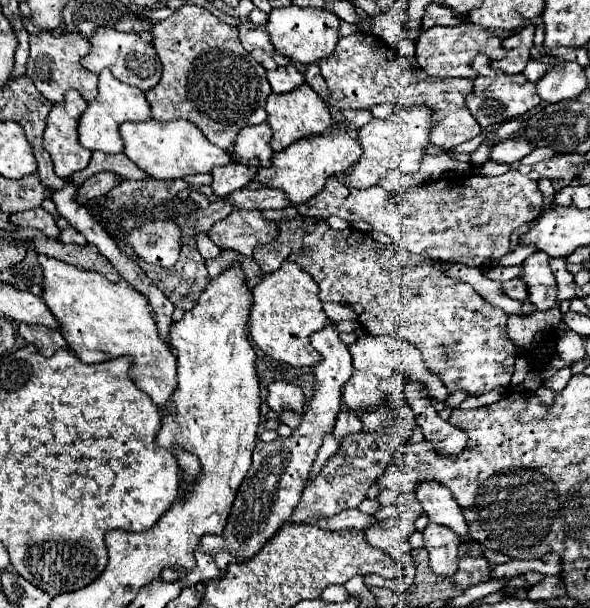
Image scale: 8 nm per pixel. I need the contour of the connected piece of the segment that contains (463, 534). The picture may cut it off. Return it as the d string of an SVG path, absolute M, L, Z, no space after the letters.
M421 482L415 494L423 510L427 512L429 522L443 524L459 534L459 538L469 540L469 526L463 518L463 512L459 510L459 504L451 498L451 492L447 492L445 486L437 482Z

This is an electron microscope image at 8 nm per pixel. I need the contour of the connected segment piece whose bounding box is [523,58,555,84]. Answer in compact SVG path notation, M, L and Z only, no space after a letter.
M531 58L529 64L527 64L525 70L523 70L523 76L525 76L529 82L535 84L539 78L543 78L543 74L547 74L547 70L553 70L553 68L555 68L555 64L547 64L547 62L541 62L541 60Z

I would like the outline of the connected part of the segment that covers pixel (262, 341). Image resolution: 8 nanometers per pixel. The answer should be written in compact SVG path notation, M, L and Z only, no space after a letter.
M283 262L279 270L267 274L261 284L253 288L253 308L249 318L251 340L271 358L289 366L315 366L321 354L311 346L309 336L323 328L329 318L319 300L319 288L311 274L301 270L295 262Z

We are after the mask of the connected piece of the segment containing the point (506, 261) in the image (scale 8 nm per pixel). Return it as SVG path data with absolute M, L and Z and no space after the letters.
M518 246L514 251L507 253L503 258L499 259L499 266L516 266L524 262L524 260L537 249L531 246Z

